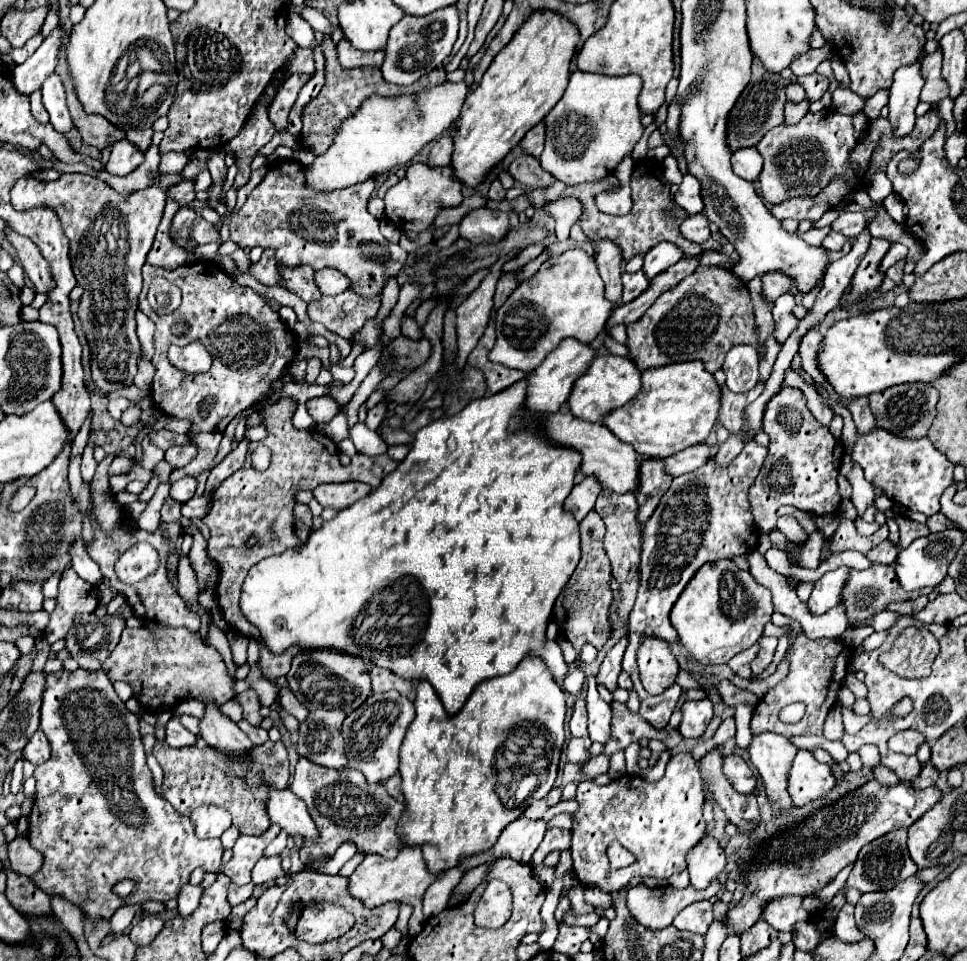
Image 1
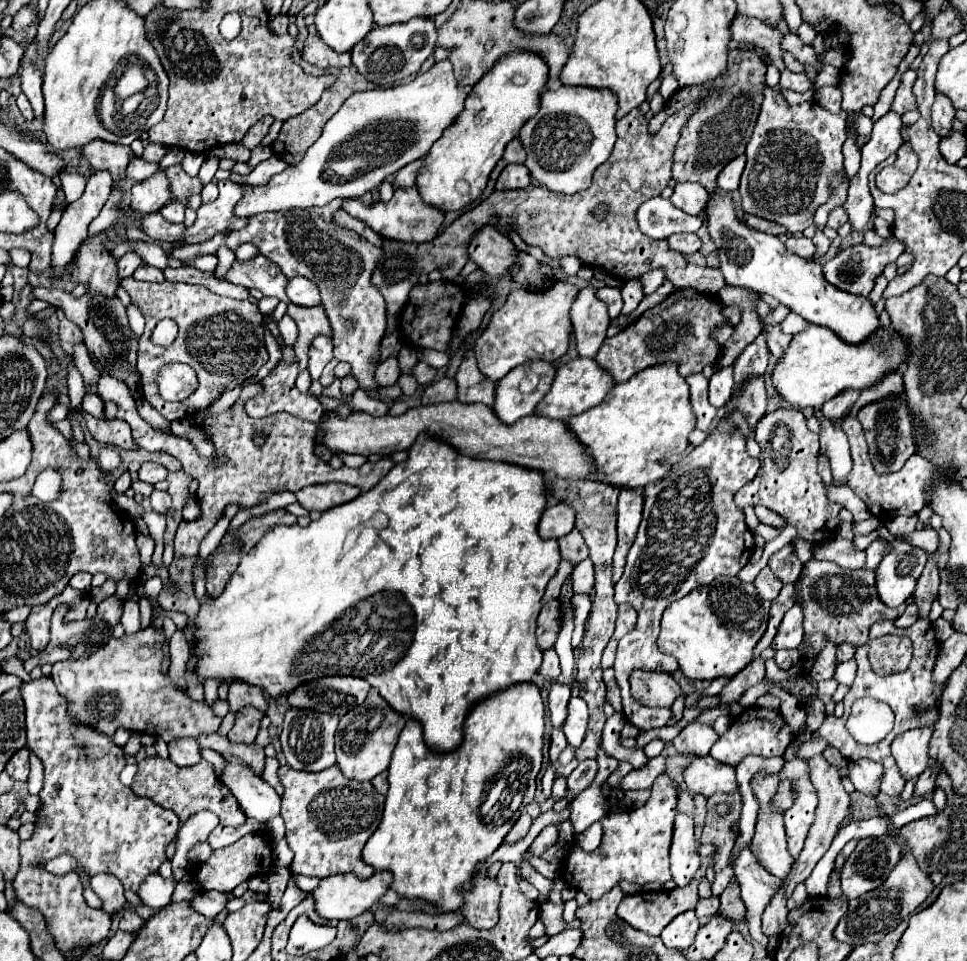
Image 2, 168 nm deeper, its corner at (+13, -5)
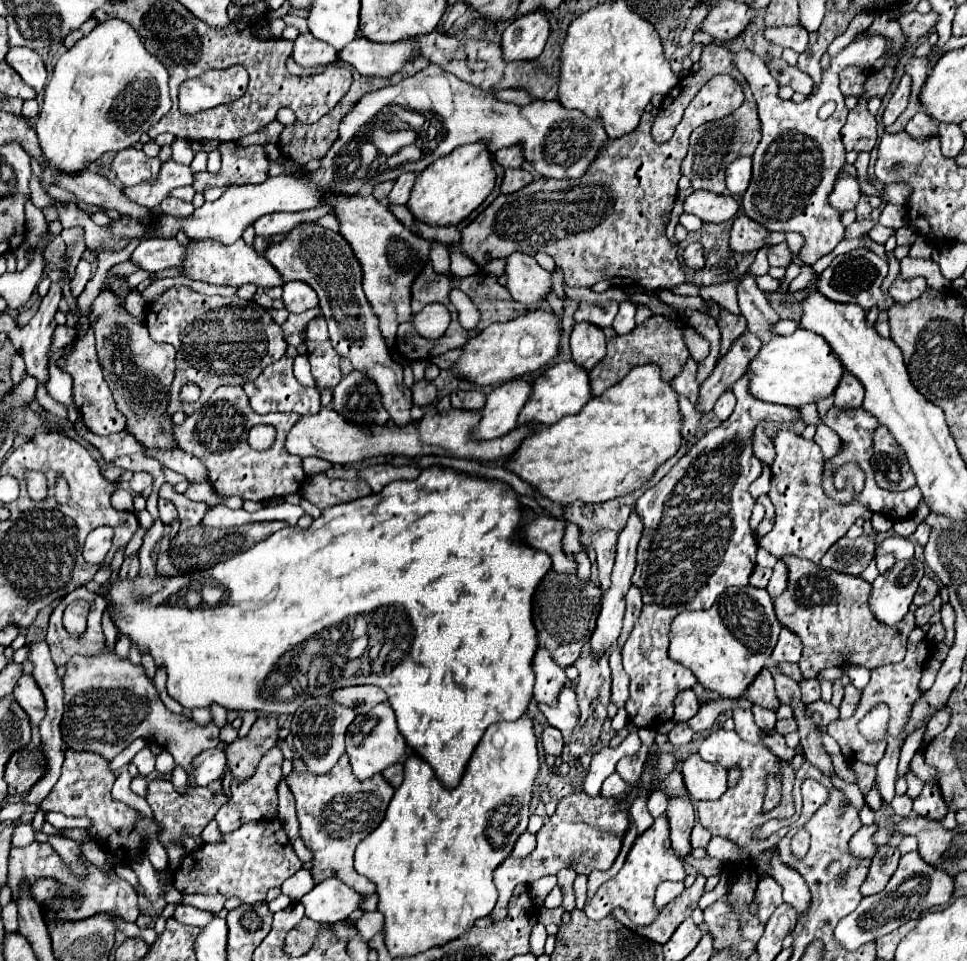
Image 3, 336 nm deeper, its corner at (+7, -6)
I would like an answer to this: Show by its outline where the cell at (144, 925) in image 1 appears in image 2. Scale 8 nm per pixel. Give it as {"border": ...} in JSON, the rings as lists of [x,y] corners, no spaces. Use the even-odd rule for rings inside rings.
{"border":[[[123,908],[119,912],[119,928],[125,930],[125,932],[135,932],[143,926],[143,920],[139,918],[139,914],[131,908]]]}

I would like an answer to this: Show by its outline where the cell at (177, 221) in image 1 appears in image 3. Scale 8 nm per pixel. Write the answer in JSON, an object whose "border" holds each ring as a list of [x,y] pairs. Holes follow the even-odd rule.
{"border":[[[167,197],[163,203],[161,203],[161,211],[165,211],[167,215],[173,215],[177,219],[187,219],[189,215],[193,215],[195,207],[193,203],[185,203],[181,199],[175,199],[175,197]]]}

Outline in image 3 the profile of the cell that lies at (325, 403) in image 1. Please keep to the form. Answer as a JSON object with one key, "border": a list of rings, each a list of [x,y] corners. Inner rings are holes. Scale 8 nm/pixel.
{"border":[[[287,347],[287,353],[273,365],[265,367],[265,371],[253,381],[247,383],[243,389],[249,397],[251,409],[257,413],[273,413],[273,411],[295,411],[299,415],[315,415],[321,409],[321,401],[319,401],[319,391],[317,389],[309,389],[303,387],[295,375],[293,375],[293,361],[297,357],[297,349],[295,347]]]}

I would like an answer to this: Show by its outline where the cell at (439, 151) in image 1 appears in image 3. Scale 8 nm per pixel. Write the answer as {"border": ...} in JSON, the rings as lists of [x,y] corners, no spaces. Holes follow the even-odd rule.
{"border":[[[403,173],[403,175],[395,181],[395,185],[393,185],[387,201],[389,201],[389,203],[395,203],[395,205],[405,205],[405,203],[409,201],[411,189],[413,189],[413,185],[415,185],[415,177],[417,177],[415,173]]]}

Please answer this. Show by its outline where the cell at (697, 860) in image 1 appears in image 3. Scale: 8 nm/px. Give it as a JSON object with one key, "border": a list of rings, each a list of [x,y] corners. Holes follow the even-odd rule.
{"border":[[[671,797],[669,807],[669,825],[671,825],[671,845],[681,859],[691,855],[691,831],[695,825],[695,809],[685,797]]]}

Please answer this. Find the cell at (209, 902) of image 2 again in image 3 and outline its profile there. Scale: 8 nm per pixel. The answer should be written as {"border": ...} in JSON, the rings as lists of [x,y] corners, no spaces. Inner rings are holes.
{"border":[[[177,905],[173,917],[179,919],[181,923],[203,927],[211,917],[215,917],[215,913],[211,913],[211,911],[201,911],[201,909],[195,909],[195,907],[189,907],[189,905]]]}

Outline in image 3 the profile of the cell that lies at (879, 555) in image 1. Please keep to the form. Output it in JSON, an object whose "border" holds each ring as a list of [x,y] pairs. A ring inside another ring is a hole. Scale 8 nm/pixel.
{"border":[[[861,535],[857,539],[841,537],[821,559],[821,567],[833,569],[839,573],[861,575],[869,561],[875,557],[875,543]]]}

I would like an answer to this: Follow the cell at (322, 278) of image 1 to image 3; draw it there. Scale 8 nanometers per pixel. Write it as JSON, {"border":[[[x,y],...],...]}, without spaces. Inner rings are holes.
{"border":[[[289,281],[283,285],[283,303],[289,313],[303,313],[319,305],[317,293],[301,281]]]}

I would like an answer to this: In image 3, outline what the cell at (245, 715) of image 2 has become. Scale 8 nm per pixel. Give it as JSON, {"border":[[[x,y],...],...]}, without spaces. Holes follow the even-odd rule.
{"border":[[[263,715],[259,717],[247,737],[237,737],[227,747],[227,765],[237,779],[247,779],[253,775],[261,757],[277,743],[277,717]]]}

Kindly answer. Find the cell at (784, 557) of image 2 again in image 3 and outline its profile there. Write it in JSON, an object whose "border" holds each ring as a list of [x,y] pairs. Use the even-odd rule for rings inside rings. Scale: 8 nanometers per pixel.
{"border":[[[779,559],[777,561],[777,565],[773,567],[773,575],[771,575],[771,581],[769,581],[769,585],[767,585],[767,591],[769,591],[769,595],[773,597],[773,599],[777,599],[777,595],[781,595],[783,591],[785,591],[785,587],[787,587],[787,565]]]}

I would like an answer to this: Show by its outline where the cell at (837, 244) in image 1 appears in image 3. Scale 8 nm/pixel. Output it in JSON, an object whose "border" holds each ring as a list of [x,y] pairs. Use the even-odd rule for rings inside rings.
{"border":[[[779,243],[769,251],[769,265],[771,267],[789,267],[791,257],[793,257],[793,253],[791,253],[789,245],[787,243]]]}

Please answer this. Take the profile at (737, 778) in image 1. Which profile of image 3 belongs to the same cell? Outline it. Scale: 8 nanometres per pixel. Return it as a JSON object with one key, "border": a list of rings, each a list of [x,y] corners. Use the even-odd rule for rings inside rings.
{"border":[[[697,753],[683,763],[683,779],[689,795],[697,801],[719,799],[727,791],[727,769],[719,763],[707,763]]]}

